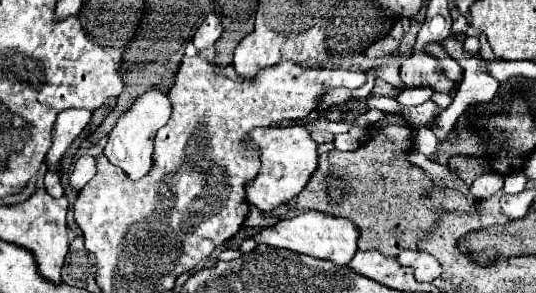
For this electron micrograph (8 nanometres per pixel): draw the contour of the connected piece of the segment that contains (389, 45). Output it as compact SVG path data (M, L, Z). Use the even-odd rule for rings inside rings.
M396 22L394 28L392 28L392 32L390 32L384 40L376 42L374 46L370 46L370 48L366 50L366 56L368 56L368 58L380 58L380 56L390 56L390 54L398 52L400 42L402 42L402 36L404 36L404 30L402 30L400 22Z

